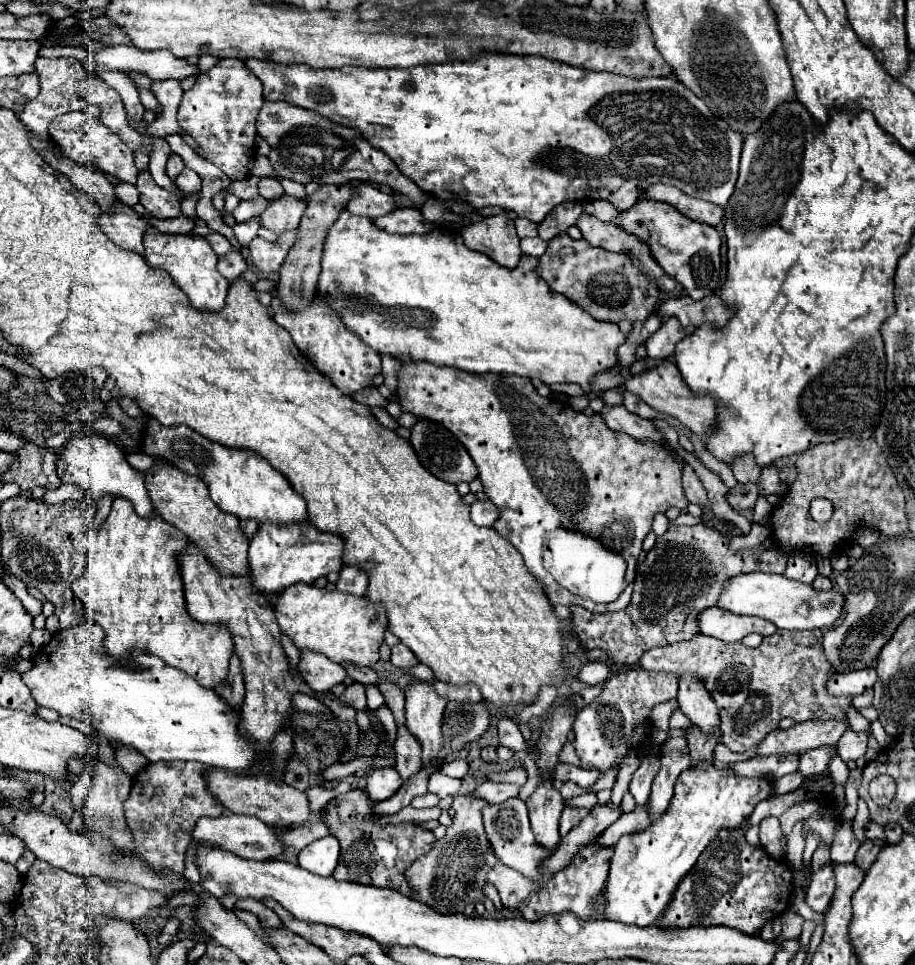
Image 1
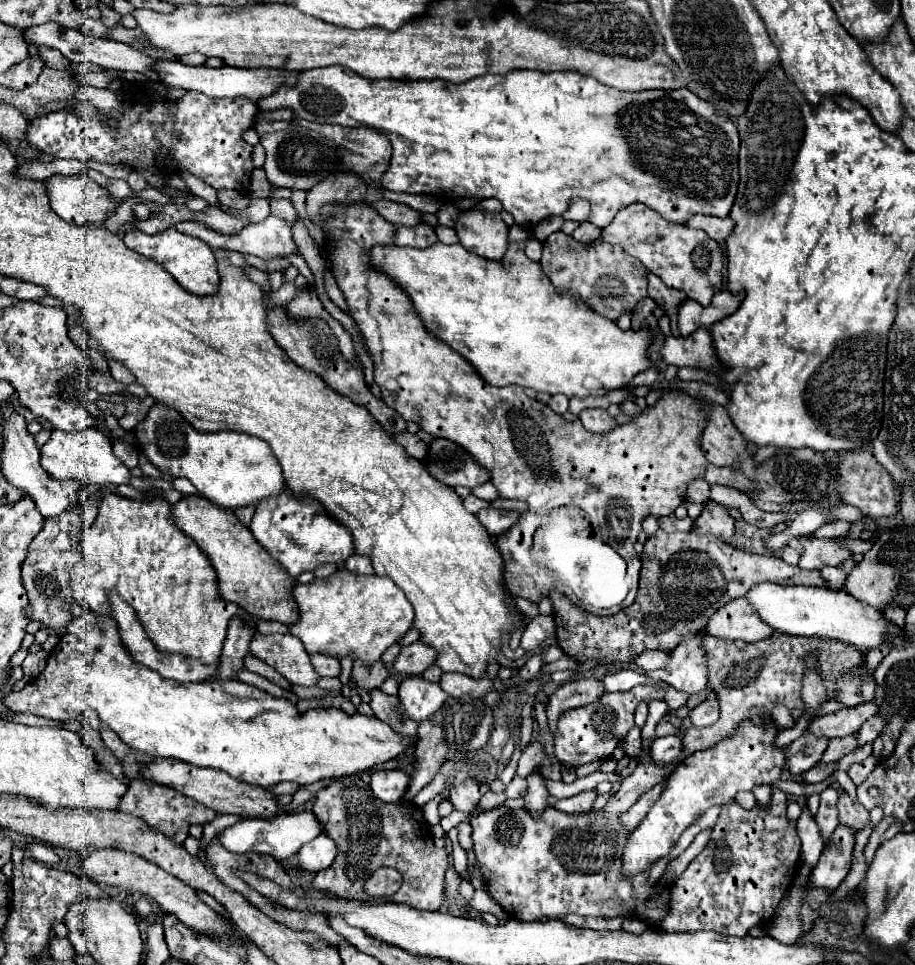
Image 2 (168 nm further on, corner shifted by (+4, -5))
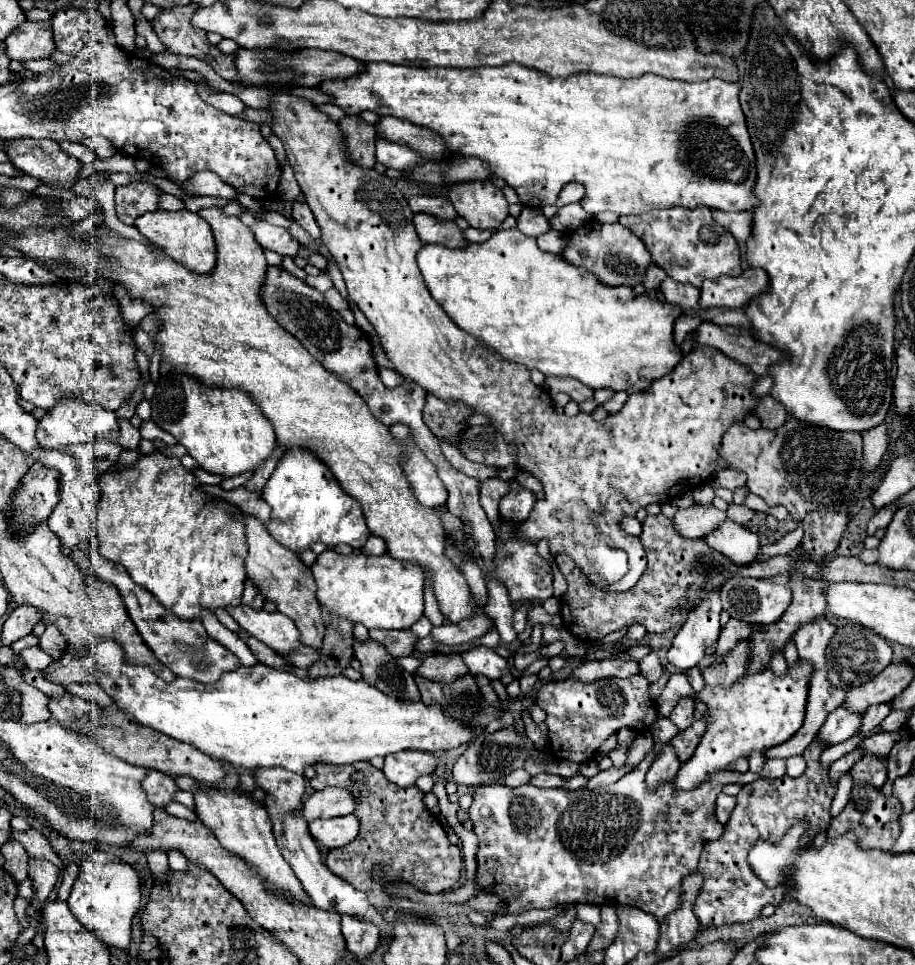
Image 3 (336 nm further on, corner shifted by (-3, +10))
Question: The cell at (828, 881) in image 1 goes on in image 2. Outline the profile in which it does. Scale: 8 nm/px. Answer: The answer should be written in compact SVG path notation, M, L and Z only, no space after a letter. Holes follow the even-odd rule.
M839 825L825 843L819 863L811 871L813 885L827 887L829 891L837 889L851 869L853 847L855 847L855 829Z

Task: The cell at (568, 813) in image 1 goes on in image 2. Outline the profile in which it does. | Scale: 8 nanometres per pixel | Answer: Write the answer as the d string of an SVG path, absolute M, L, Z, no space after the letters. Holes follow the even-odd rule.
M591 789L591 791L583 791L583 793L569 797L569 799L561 799L555 803L555 807L559 811L565 811L565 813L583 813L583 811L589 811L593 807L595 797L597 797L597 791Z

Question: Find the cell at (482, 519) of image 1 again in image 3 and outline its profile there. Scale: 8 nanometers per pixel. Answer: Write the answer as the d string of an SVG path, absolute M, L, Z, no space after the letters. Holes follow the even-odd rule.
M524 488L510 490L500 500L500 520L510 524L522 524L528 518L534 506L534 500L536 500L536 494L530 490L524 490Z

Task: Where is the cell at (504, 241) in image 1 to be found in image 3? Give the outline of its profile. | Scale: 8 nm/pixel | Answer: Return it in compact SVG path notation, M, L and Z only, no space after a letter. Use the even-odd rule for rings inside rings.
M462 182L448 192L456 212L478 230L496 230L508 216L508 202L500 188L486 182Z

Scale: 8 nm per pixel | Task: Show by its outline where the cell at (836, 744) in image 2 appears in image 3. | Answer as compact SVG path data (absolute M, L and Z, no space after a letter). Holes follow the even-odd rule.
M878 704L874 708L868 708L864 714L862 714L862 724L858 728L856 734L868 734L870 730L874 730L886 716L890 714L890 706L888 704Z

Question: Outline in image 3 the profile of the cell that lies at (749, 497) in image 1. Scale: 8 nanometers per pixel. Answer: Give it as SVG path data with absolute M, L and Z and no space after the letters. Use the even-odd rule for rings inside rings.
M694 504L686 510L678 510L674 516L674 524L678 532L686 538L698 538L712 534L728 516L724 510L718 510L714 504Z

